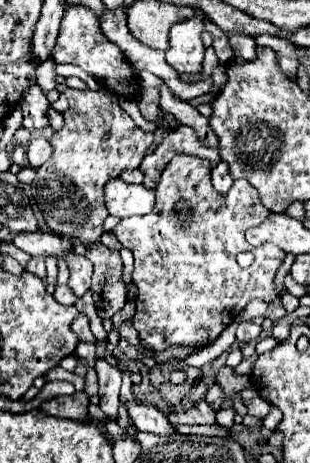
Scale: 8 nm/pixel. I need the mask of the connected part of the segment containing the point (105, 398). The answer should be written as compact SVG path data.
M97 359L95 365L97 377L99 377L99 407L103 409L105 415L117 417L119 409L119 389L121 389L121 373L111 367L105 359Z

